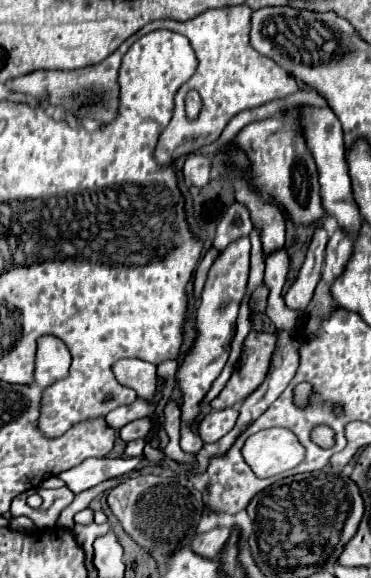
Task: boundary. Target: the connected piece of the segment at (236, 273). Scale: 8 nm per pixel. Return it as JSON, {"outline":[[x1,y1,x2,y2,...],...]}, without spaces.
{"outline":[[240,237,240,239,232,241,216,257,214,265,210,267,210,273,208,273,208,279,204,285,204,293,202,293,202,303,200,303,198,317,196,317,198,339,176,373,176,387,182,393,182,441,180,441,180,447,188,453,198,453,204,445,200,435,194,431,196,417,200,415,200,409,202,409,200,403,202,403,204,395,210,391,214,379,222,373,222,369,228,361,230,343,232,343,234,331,236,331,238,309,240,309,240,303,242,303,242,299,246,295,246,287,248,287,248,273,250,273,250,239,248,237]]}

